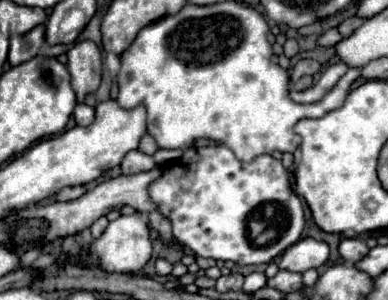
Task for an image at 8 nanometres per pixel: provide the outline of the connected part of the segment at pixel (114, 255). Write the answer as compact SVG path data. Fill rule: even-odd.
M134 211L130 215L120 215L116 221L112 221L100 239L92 243L88 253L84 253L84 261L94 261L102 269L110 273L138 273L152 255L152 239L150 239L150 225L148 219L142 217L142 213Z

